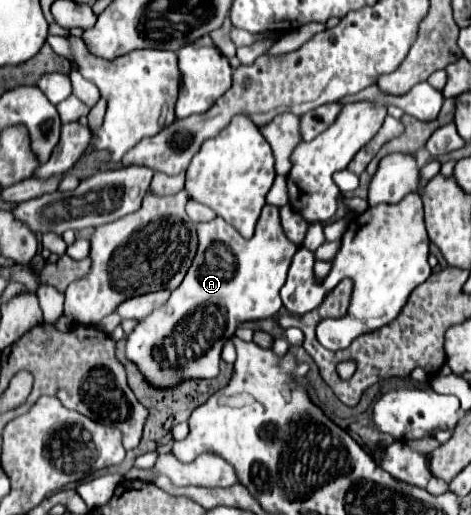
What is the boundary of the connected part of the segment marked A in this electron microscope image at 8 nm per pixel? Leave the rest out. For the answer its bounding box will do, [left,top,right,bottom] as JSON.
[127,204,297,386]

